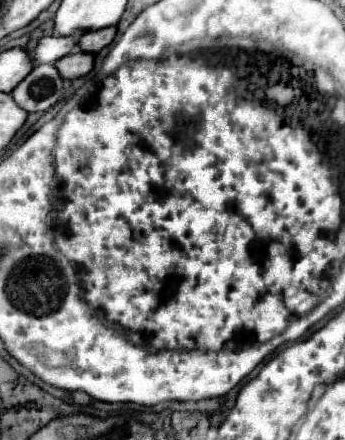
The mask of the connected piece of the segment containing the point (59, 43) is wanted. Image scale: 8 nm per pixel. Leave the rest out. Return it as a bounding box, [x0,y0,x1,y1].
[32,36,78,64]

